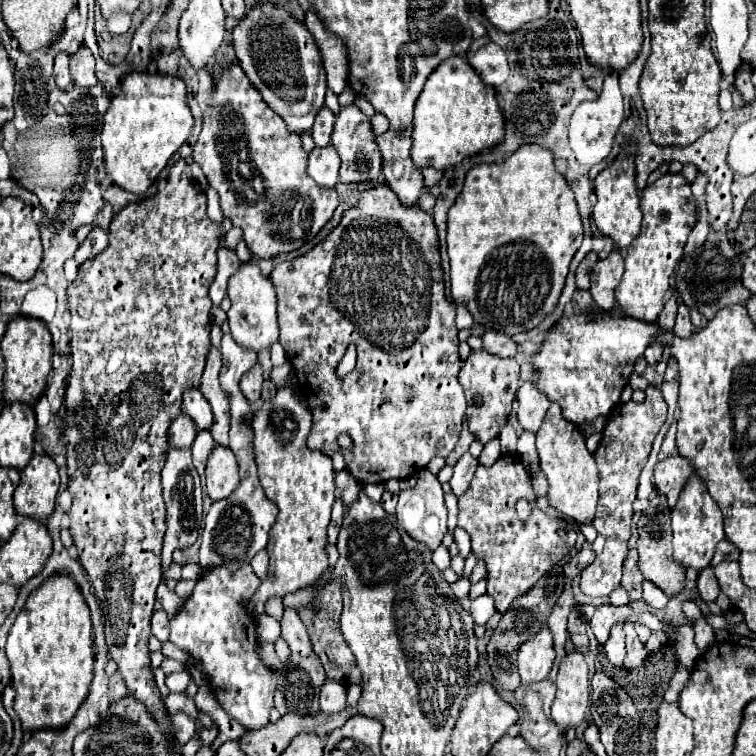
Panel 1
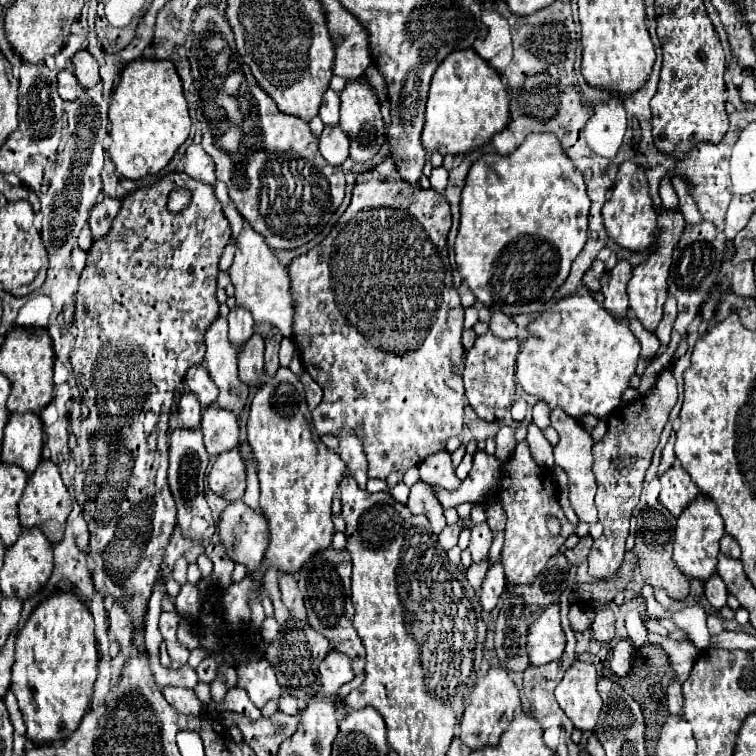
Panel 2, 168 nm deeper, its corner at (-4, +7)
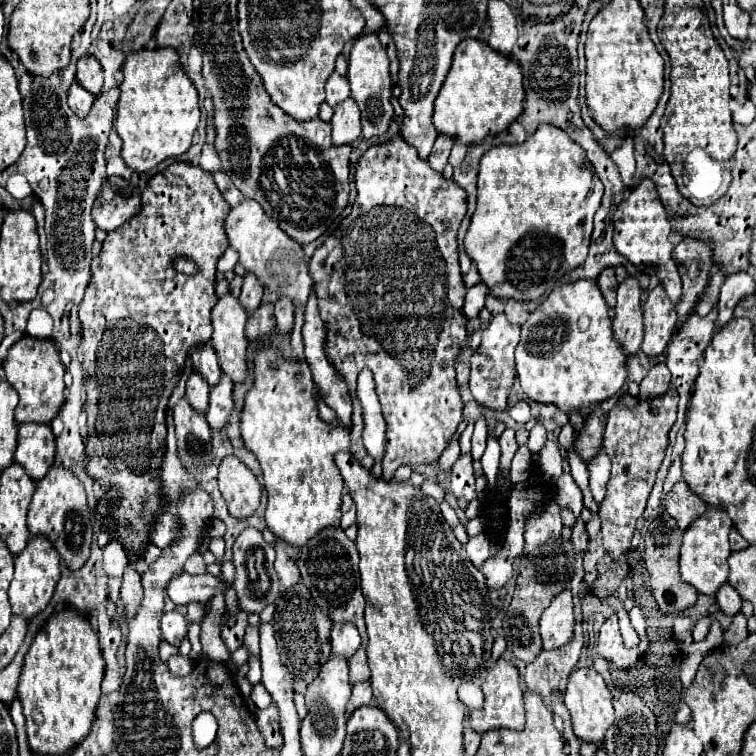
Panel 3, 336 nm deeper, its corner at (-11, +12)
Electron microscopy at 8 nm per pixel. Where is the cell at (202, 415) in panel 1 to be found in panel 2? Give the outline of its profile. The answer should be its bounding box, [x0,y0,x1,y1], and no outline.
[184,365,218,407]

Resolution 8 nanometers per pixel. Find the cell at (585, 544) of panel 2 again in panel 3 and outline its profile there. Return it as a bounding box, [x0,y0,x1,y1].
[571,518,587,552]

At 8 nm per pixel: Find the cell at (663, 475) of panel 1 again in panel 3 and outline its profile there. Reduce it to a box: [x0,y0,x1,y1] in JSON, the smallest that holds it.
[665,480,707,530]

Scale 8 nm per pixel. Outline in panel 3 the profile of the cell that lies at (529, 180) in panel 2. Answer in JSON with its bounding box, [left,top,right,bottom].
[465,124,603,300]

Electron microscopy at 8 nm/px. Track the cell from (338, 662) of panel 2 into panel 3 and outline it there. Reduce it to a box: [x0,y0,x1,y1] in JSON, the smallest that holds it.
[331,624,361,660]

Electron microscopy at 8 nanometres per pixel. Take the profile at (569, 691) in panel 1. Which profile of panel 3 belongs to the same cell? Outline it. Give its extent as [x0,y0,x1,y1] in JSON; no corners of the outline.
[565,668,615,744]

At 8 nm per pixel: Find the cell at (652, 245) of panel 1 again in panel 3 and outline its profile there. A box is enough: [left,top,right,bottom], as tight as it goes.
[643,284,677,356]

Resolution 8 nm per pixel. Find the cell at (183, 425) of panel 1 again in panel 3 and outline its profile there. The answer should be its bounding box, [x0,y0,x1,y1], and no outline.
[185,372,209,414]

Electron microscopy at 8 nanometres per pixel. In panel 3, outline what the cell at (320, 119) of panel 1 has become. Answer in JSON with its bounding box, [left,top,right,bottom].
[325,72,349,108]

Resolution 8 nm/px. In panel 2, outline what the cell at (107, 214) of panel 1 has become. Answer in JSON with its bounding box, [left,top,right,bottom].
[100,159,118,197]

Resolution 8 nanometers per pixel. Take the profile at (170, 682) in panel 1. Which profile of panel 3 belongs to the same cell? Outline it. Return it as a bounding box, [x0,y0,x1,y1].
[161,612,187,648]

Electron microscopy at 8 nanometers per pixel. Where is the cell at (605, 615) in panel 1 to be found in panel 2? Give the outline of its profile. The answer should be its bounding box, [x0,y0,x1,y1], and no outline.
[592,607,616,643]

